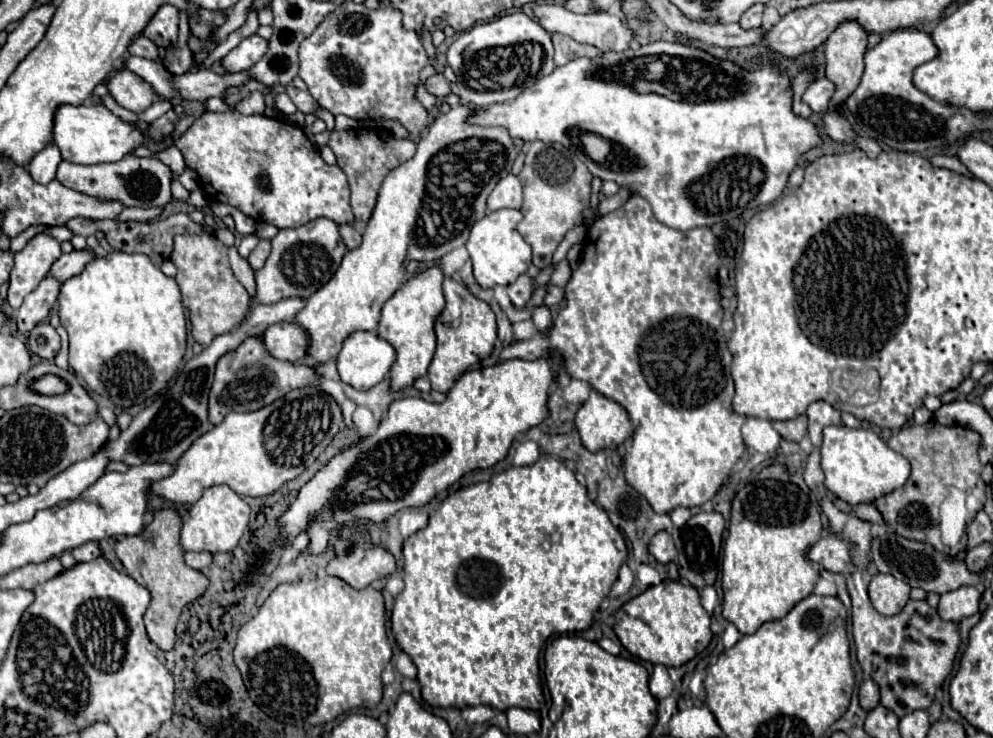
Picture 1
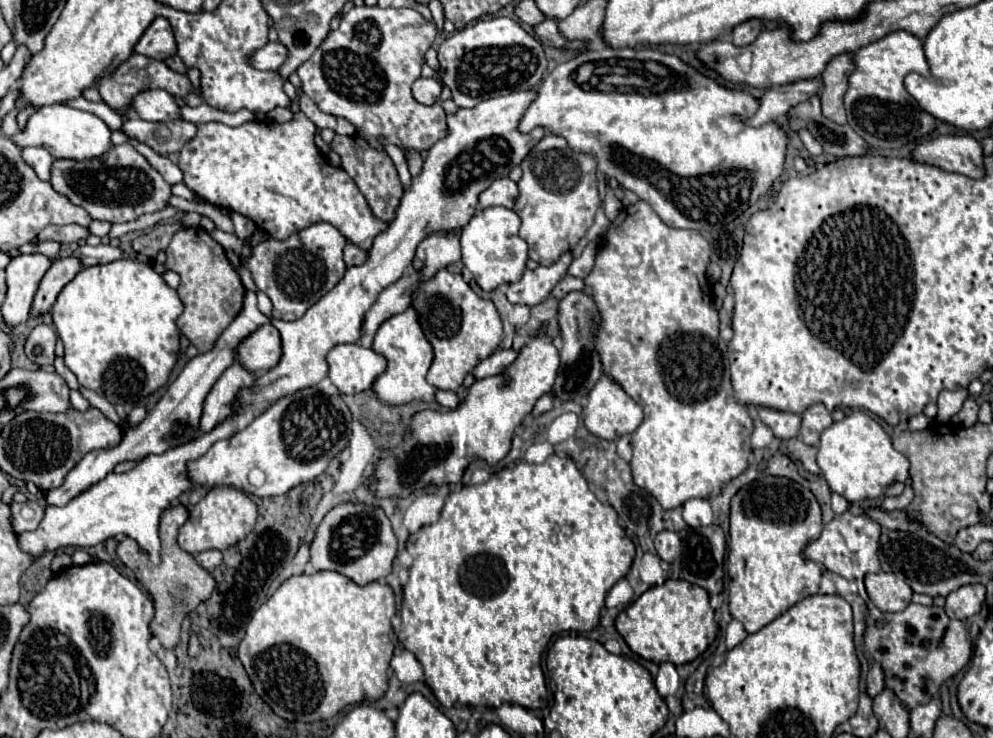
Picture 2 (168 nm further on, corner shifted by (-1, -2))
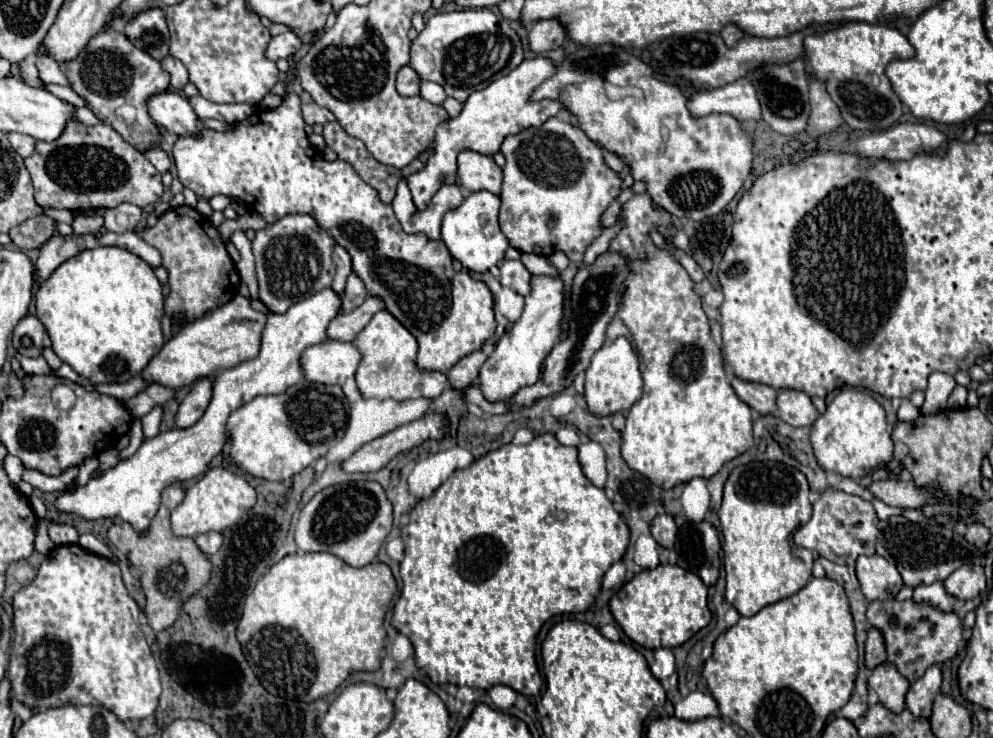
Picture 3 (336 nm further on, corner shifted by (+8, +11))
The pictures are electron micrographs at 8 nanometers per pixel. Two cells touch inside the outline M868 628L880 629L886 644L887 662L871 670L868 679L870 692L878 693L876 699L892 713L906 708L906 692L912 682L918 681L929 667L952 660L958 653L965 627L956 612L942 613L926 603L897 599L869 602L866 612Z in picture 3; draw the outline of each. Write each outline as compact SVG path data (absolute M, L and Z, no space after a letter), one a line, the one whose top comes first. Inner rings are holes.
M897 599L869 602L868 628L880 629L886 644L887 662L896 665L909 683L918 681L929 667L952 660L958 653L965 627L956 612L942 613L926 603Z
M890 662L876 666L871 672L867 682L870 692L876 691L878 702L892 713L901 713L906 708L906 692L911 685L908 679Z

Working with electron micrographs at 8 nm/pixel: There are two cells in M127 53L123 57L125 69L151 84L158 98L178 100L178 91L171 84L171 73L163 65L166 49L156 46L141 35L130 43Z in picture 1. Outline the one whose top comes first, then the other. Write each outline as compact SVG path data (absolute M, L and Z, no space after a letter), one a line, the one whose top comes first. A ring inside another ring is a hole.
M141 35L130 43L127 53L131 56L147 58L147 60L163 61L166 49L156 46L144 35Z
M129 54L123 57L126 62L125 69L134 72L157 92L157 97L178 100L178 91L171 84L171 73L167 71L163 61L147 60Z

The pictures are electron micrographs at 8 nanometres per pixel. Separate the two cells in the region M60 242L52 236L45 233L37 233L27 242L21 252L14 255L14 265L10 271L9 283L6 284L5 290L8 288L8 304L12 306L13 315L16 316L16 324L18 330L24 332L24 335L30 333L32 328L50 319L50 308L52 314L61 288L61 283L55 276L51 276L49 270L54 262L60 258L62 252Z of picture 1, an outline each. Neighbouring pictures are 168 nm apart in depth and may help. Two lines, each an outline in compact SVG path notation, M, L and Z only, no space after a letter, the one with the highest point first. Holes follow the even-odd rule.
M37 233L27 242L21 252L17 252L14 255L14 265L12 271L10 271L9 283L5 286L5 290L8 288L8 298L6 300L12 306L12 312L20 308L24 298L37 288L40 281L49 274L51 266L63 253L60 245L60 242L52 236L45 233Z
M49 273L40 281L38 287L24 298L20 308L13 312L20 332L27 335L38 323L51 318L48 314L50 314L50 308L52 308L52 314L56 308L60 288L61 283Z

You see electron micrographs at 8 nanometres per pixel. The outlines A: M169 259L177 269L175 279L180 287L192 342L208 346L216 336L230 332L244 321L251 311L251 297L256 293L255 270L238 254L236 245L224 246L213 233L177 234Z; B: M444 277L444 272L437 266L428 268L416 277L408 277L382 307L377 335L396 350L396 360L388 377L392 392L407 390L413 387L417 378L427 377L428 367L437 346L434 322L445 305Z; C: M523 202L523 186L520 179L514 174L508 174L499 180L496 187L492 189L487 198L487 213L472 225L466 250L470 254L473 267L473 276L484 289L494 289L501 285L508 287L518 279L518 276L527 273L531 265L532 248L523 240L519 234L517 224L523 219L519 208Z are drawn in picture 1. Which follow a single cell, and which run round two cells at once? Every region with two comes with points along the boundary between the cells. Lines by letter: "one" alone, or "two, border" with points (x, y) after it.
A: two, border (229, 248), (228, 261), (231, 271), (250, 297)
B: one
C: two, border (518, 209), (503, 207), (487, 211)

